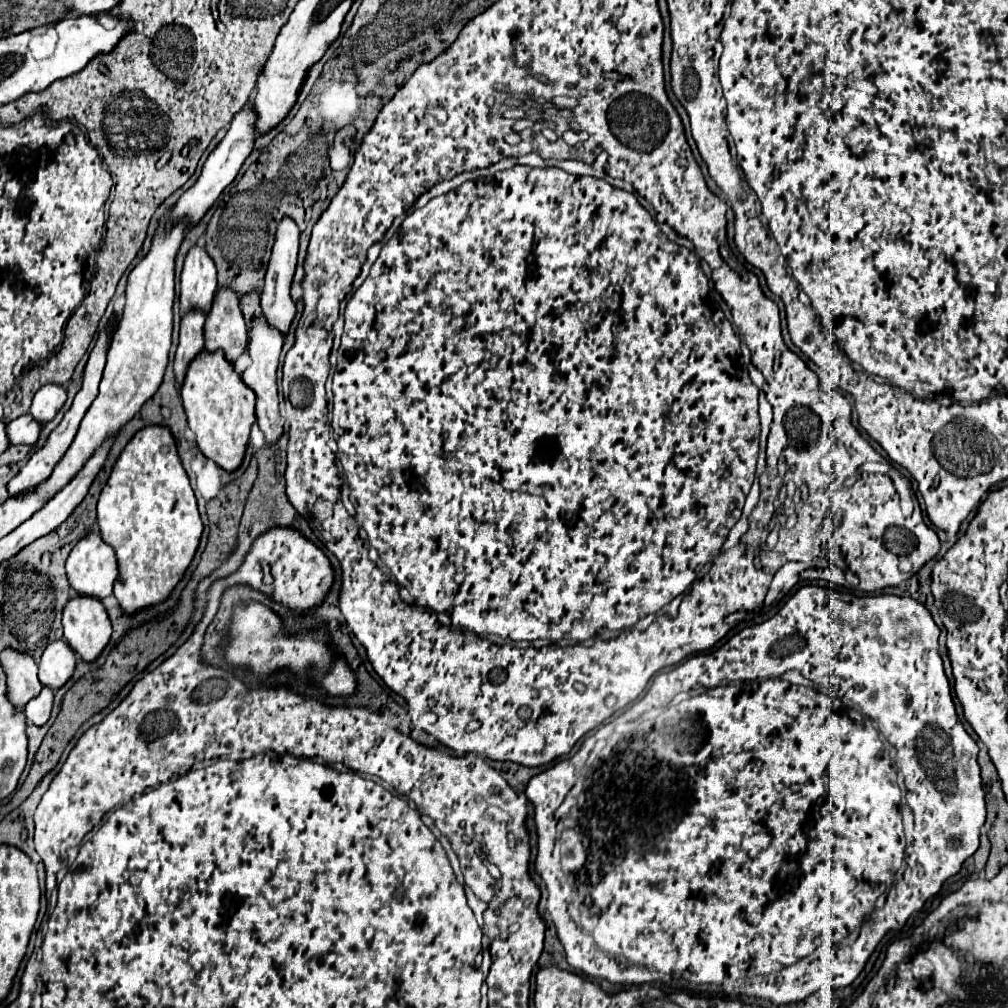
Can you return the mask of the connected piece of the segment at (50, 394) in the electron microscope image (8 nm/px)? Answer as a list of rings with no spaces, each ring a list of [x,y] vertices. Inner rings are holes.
[[[45,385],[33,397],[31,415],[39,423],[49,423],[57,415],[57,411],[63,407],[65,399],[67,399],[65,387],[61,387],[61,385]]]

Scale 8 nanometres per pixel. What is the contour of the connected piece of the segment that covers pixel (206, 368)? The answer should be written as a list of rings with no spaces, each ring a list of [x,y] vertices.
[[[203,351],[191,361],[181,387],[181,397],[189,429],[195,433],[199,451],[227,473],[239,469],[245,457],[251,427],[255,423],[255,393],[241,381],[221,351]]]

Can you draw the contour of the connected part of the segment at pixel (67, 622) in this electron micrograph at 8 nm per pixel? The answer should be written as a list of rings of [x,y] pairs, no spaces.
[[[71,599],[63,609],[65,641],[87,663],[93,663],[111,639],[111,621],[101,601]]]

